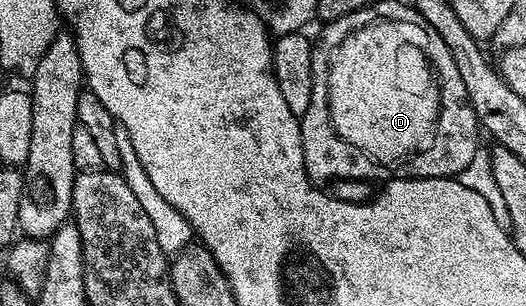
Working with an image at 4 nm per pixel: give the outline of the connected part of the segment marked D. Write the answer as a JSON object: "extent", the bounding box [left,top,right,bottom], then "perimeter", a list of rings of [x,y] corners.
{"extent":[326,23,440,165],"perimeter":[[[380,23],[380,27],[370,27],[368,33],[360,31],[360,35],[352,35],[344,43],[344,51],[336,55],[336,67],[326,67],[326,106],[331,130],[381,165],[419,152],[431,140],[440,118],[440,85],[428,75],[430,61],[420,55],[420,47],[412,43],[412,35],[420,35],[420,31],[404,27],[404,23]]]}

